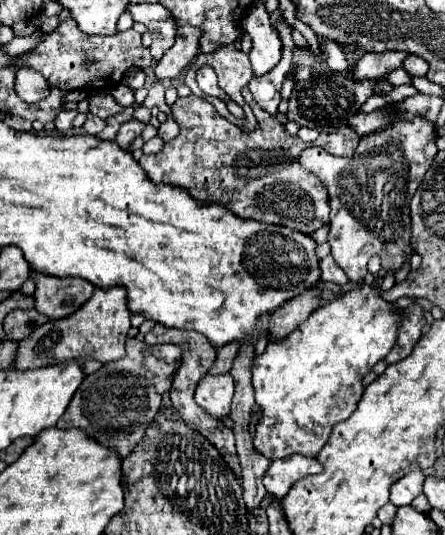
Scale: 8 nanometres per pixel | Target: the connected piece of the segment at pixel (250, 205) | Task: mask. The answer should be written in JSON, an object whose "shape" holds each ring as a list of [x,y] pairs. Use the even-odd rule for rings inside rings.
{"shape":[[[247,85],[241,89],[241,94],[252,105],[258,121],[253,132],[245,132],[225,120],[205,98],[195,94],[177,98],[171,112],[181,126],[179,136],[169,140],[157,154],[143,154],[139,160],[141,168],[151,182],[183,188],[197,202],[215,202],[239,218],[251,218],[265,224],[287,226],[301,234],[313,234],[321,226],[329,224],[329,198],[327,186],[317,182],[315,174],[299,166],[301,150],[319,146],[333,156],[353,156],[359,136],[345,126],[331,134],[319,134],[315,142],[301,142],[297,136],[291,136],[275,116],[267,114],[255,102]],[[261,158],[265,158],[265,166],[257,164]]]}

